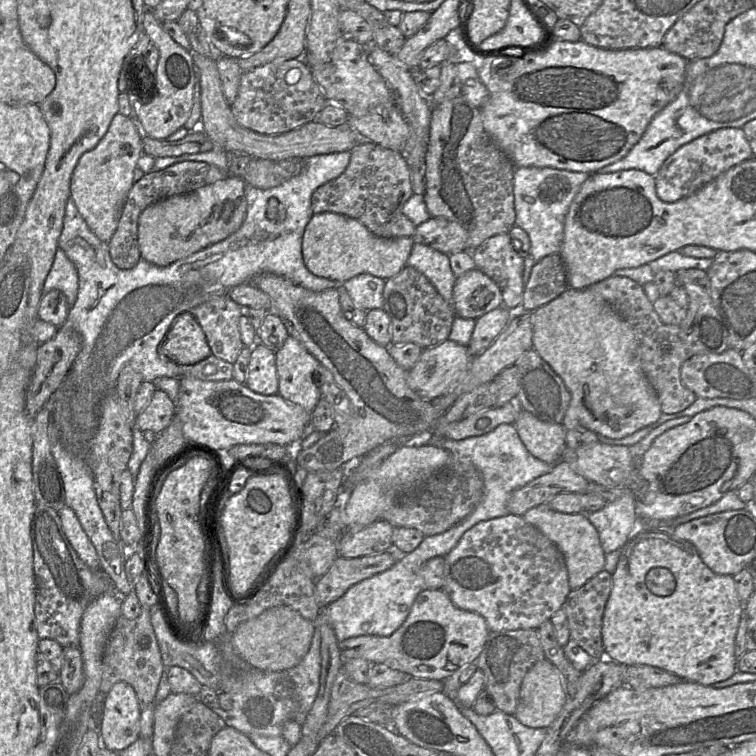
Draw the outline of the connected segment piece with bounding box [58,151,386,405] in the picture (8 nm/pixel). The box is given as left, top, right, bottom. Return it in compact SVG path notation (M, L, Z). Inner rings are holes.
M350 152L315 155L304 160L301 172L279 186L263 190L246 184L244 189L247 208L240 228L226 239L165 267L153 265L141 258L132 269L117 268L110 258L108 242L99 240L89 229L73 198L69 197L58 247L64 251L78 273L77 299L74 305L69 308L67 319L64 322L78 332L82 338L82 347L66 376L66 380L73 382L73 389L78 397L99 399L99 405L101 405L104 397L114 391L118 376L126 365L132 366L140 373L143 381L154 381L161 377L183 378L181 377L181 365L170 362L166 353L160 351L160 344L175 319L181 313L190 312L196 306L210 299L228 295L227 293L235 286L251 283L255 276L262 273L282 276L294 284L314 292L343 285L356 307L364 311L383 307L383 289L386 280L362 273L345 282L339 282L316 276L307 269L302 256L302 239L305 228L314 215L311 208L312 194L317 188L338 178L346 170L350 162ZM272 198L279 202L279 213L274 219L269 219L271 213L269 200Z

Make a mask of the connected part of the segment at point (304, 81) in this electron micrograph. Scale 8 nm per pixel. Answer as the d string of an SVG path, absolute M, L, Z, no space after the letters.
M303 59L275 60L242 72L235 101L230 105L236 122L243 128L264 135L292 131L317 121L327 100Z

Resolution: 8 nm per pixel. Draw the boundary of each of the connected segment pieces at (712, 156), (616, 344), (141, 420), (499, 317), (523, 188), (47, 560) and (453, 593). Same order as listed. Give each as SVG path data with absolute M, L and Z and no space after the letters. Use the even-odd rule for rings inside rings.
M722 128L681 146L670 155L654 176L656 194L660 200L673 203L688 197L730 168L753 157L742 128Z
M568 287L559 297L548 304L537 308L531 313L531 323L533 326L533 348L538 354L552 367L552 369L561 377L567 390L570 393L570 403L564 414L562 424L566 430L575 427L584 427L592 432L600 434L611 439L621 439L631 435L638 430L656 422L662 414L660 401L655 390L648 381L638 354L638 345L634 330L631 324L622 317L609 303L602 297L588 288L574 289Z
M156 389L150 403L136 415L135 426L141 430L150 430L160 434L176 414L176 405L162 390Z
M504 305L476 319L475 328L467 346L471 356L486 350L502 333L510 320L510 309Z
M515 167L513 193L515 225L525 230L531 241L531 257L539 262L551 254L560 254L566 215L570 205L590 173L571 172L549 167Z
M37 504L31 522L35 576L35 619L40 639L53 639L63 648L78 646L80 621L88 604L103 593L117 593L109 576L90 569L66 537L58 512Z
M508 514L506 516L482 521L467 530L457 545L445 556L444 566L445 583L443 590L448 594L451 601L460 609L475 612L481 615L487 623L490 632L502 632L519 629L537 630L542 623L551 617L564 605L571 589L568 582L568 572L564 557L557 546L544 536L539 530L526 523L522 516Z

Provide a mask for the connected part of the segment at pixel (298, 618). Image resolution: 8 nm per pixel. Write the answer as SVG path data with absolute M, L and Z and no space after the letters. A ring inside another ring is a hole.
M289 606L266 609L260 615L242 622L229 634L229 642L247 664L263 671L283 671L298 665L307 654L315 632L313 622Z

